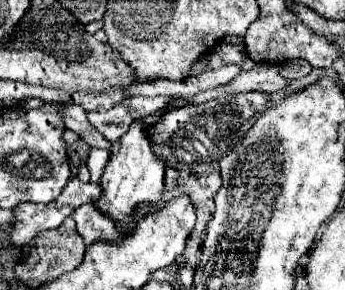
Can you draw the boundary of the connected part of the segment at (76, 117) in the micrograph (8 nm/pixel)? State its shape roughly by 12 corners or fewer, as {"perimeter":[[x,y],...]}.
{"perimeter":[[83,107],[63,109],[67,129],[91,147],[110,151],[107,141],[89,125]]}

